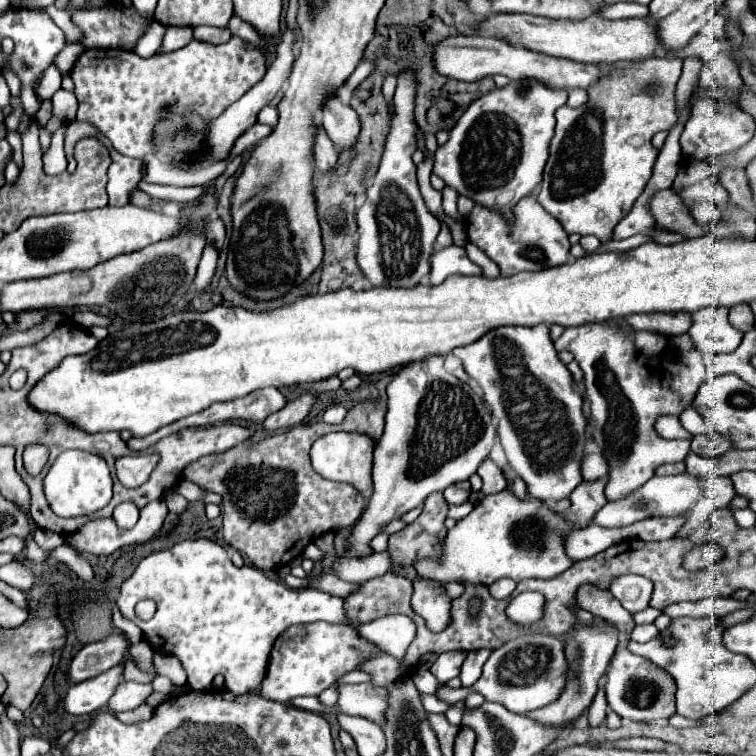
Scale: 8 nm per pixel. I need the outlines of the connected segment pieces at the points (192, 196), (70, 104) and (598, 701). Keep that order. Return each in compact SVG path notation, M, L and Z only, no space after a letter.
M140 183L140 187L154 199L162 199L166 201L178 201L183 203L193 203L198 201L204 191L206 191L206 185L204 186L192 186L192 187L160 187L160 185L148 185L148 183Z
M58 89L54 93L51 103L52 118L46 124L45 128L52 136L65 121L73 121L76 118L78 101L74 97L74 93L64 91L64 89Z
M600 685L600 693L596 695L596 699L593 699L586 714L590 727L596 727L605 720L607 707L606 695L602 693L602 685Z

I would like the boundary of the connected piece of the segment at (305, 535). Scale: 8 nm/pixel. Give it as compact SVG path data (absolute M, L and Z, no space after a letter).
M364 401L356 407L352 407L344 419L342 425L328 425L324 421L314 425L296 425L284 433L276 433L272 437L266 437L260 443L240 443L224 453L200 457L194 463L188 463L184 467L182 477L198 483L200 487L206 487L208 491L220 493L224 497L222 501L222 517L224 517L224 539L228 545L238 549L242 555L250 559L252 565L256 565L262 571L274 571L290 561L294 561L298 555L302 555L304 547L312 543L316 537L324 535L326 531L332 531L334 527L350 527L358 521L366 507L366 499L356 491L350 483L340 481L328 481L322 475L318 475L308 459L308 451L312 443L330 431L350 431L350 433L364 433L370 435L374 445L378 443L382 431L384 431L384 411L374 401Z

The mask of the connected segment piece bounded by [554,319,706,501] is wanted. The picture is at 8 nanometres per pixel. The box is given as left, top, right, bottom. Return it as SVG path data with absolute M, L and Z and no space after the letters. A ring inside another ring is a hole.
M616 319L614 323L588 323L580 327L568 327L560 335L560 339L554 343L560 351L572 351L574 359L578 361L580 369L584 371L584 383L586 383L586 397L590 401L590 421L594 425L592 439L602 449L602 455L608 461L608 483L604 489L604 495L608 501L624 499L624 495L630 495L632 491L640 489L648 479L654 477L654 469L664 463L676 463L684 461L684 457L690 451L690 441L686 439L662 439L654 423L660 415L680 415L694 399L700 383L706 379L706 357L698 349L690 349L686 353L668 351L660 355L648 357L644 353L638 353L634 345L632 333L626 333L624 329L630 329L626 319Z

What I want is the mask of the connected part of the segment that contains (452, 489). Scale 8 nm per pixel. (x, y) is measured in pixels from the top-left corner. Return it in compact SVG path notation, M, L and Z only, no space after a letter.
M460 481L460 483L454 483L454 485L450 485L450 487L444 489L444 499L450 505L466 503L468 497L470 497L470 483L468 481Z

